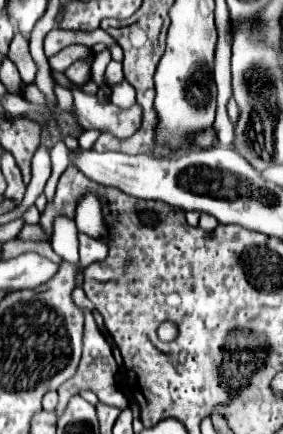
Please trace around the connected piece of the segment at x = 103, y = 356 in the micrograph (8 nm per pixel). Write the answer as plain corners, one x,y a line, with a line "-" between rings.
82,308
84,312
84,352
82,352
82,360
80,360
80,366
76,370
76,374
72,376
72,380
66,380
60,388
58,388
58,396
60,396
60,402
58,402
58,414
62,414
62,410
66,408
66,402
82,392
82,390
92,390
97,396
99,401
117,407
121,410
129,406
129,402
122,392
121,373
120,367
112,356
112,348
110,344
106,342
106,338
102,336
102,332
98,330
96,322
94,322
94,316
90,310

